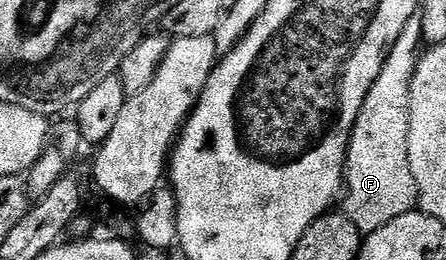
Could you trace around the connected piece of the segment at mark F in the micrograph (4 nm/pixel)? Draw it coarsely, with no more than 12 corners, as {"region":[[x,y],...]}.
{"region":[[412,16],[349,133],[343,212],[363,234],[414,211]]}

